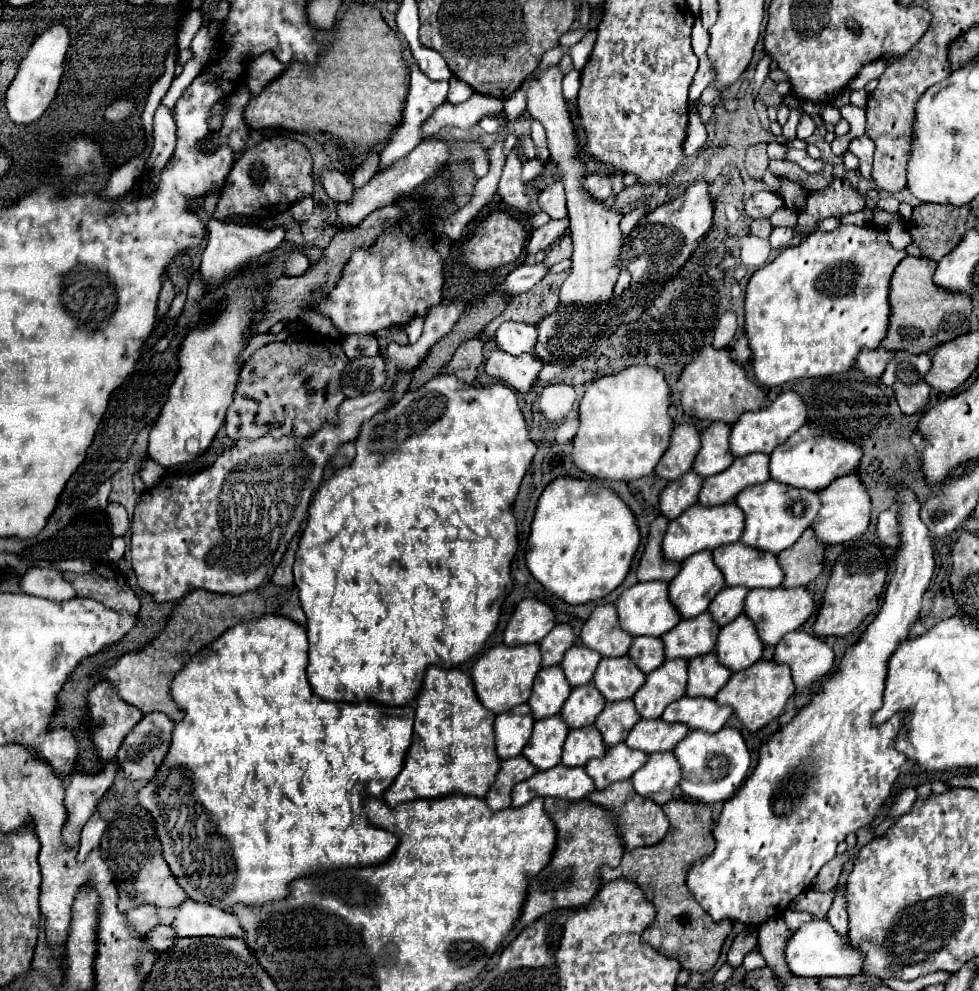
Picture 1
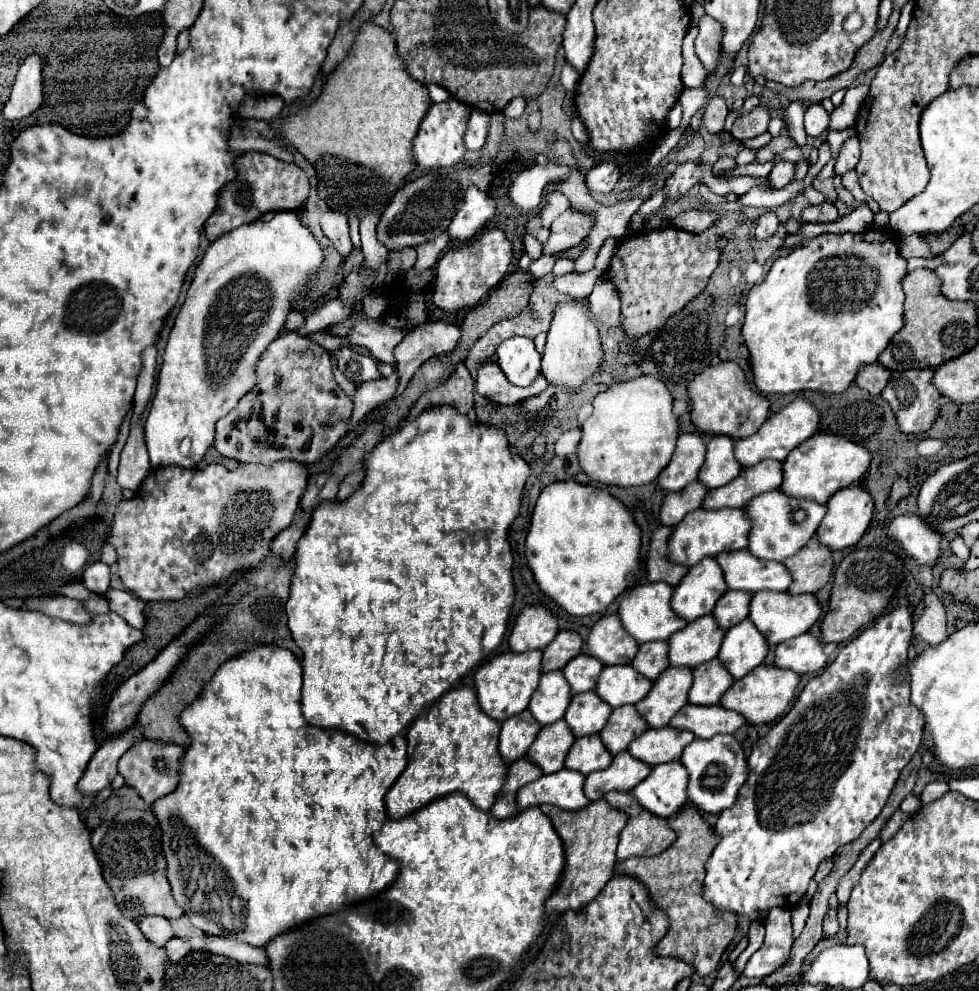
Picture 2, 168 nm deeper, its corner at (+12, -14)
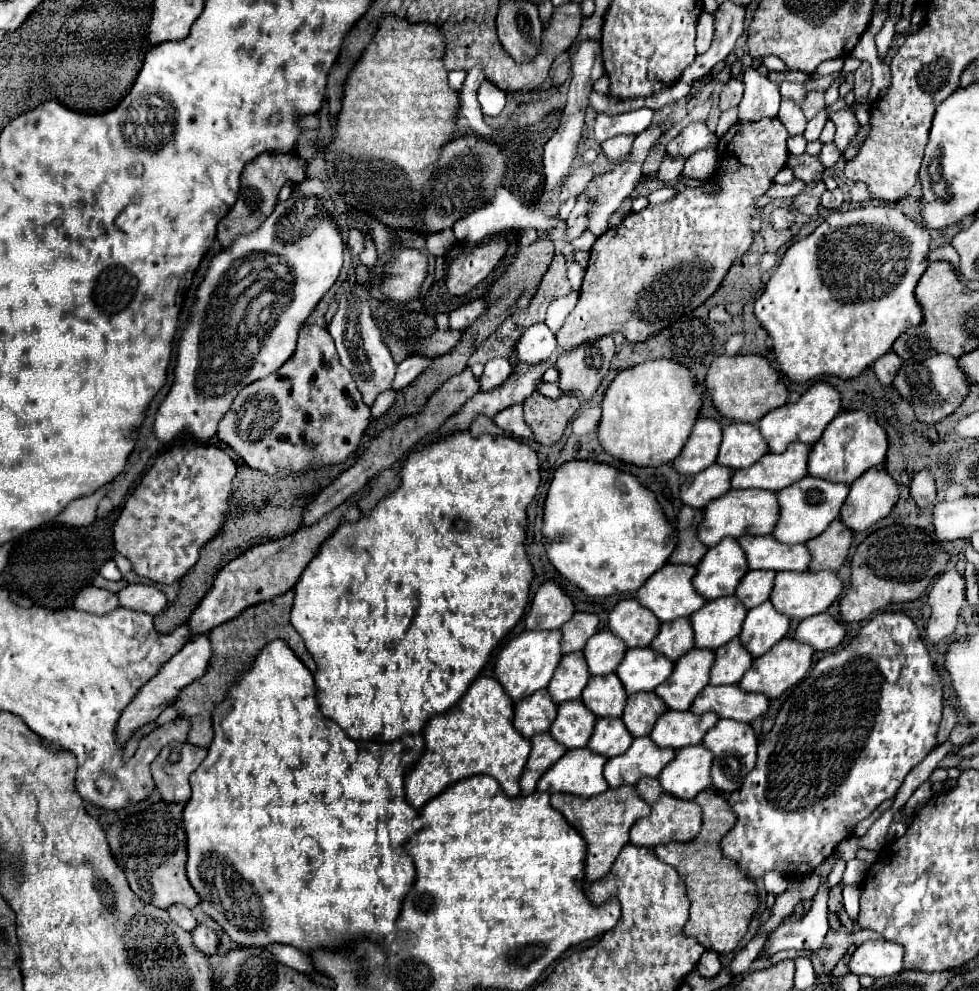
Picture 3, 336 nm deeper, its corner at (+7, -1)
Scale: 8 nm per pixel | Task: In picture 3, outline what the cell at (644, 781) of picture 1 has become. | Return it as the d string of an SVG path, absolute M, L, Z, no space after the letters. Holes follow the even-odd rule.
M705 745L679 749L675 759L661 771L661 787L679 799L693 799L711 785L713 753Z

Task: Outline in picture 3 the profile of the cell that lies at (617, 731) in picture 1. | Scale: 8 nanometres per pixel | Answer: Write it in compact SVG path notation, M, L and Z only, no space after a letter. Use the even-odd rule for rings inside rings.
M633 693L627 699L627 707L623 713L623 721L633 737L649 735L655 721L667 711L663 699L651 693Z

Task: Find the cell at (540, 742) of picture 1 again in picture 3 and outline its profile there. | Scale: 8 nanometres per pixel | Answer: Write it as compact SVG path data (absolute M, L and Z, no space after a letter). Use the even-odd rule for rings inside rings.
M581 699L565 701L559 705L557 719L551 725L549 733L563 743L567 749L585 747L593 733L597 717L583 705Z

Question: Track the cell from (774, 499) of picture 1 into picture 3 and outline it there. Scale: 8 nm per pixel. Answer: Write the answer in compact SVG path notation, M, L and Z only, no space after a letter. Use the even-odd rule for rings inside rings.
M805 477L781 489L777 493L781 505L781 517L777 521L773 537L785 545L797 545L797 543L807 543L809 539L821 535L829 527L829 523L839 517L839 509L847 499L847 493L849 493L849 485L831 483L819 477Z

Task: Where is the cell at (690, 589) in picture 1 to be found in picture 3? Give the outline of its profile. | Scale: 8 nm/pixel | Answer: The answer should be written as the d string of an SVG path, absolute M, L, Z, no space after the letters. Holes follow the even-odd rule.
M729 537L711 547L701 559L693 585L705 599L727 597L735 593L739 581L747 571L749 567L745 551L741 549L737 539Z

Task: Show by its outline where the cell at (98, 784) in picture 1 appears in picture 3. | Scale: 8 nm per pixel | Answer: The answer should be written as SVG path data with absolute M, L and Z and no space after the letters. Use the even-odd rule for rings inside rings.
M197 635L193 637L193 641L189 641L175 657L171 657L161 669L159 673L145 685L139 689L139 693L135 695L135 699L127 705L127 709L123 711L121 719L119 719L119 727L117 727L117 737L119 737L119 743L125 743L139 727L155 721L171 703L175 703L175 699L179 697L179 693L191 685L193 681L201 679L209 667L209 661L211 661L211 641L209 641L209 635Z

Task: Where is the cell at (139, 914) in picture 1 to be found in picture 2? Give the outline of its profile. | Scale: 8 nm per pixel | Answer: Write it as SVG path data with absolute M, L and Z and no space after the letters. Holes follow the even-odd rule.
M160 916L142 918L138 922L138 928L152 946L164 946L164 942L168 942L168 938L174 936L170 922L166 918L160 918Z

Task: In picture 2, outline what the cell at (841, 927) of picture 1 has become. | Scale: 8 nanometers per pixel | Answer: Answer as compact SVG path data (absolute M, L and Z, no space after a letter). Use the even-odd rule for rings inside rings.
M874 838L864 850L862 850L862 854L858 856L858 860L854 862L854 866L840 878L840 882L838 882L838 888L836 888L836 896L838 896L838 908L842 908L842 906L846 906L846 902L848 902L848 898L850 898L850 890L852 890L852 886L856 884L856 880L860 880L860 874L862 874L862 870L866 868L866 864L868 864L868 860L876 854L876 850L880 848L880 838Z

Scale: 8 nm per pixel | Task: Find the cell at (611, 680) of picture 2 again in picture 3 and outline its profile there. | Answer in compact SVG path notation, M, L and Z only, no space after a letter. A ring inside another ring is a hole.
M633 647L627 649L625 659L615 673L623 681L627 693L655 691L655 687L673 673L673 665L671 659L651 647Z

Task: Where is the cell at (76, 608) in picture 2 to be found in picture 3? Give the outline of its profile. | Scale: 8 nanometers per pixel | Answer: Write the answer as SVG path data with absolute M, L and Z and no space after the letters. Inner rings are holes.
M85 587L77 597L75 597L75 609L95 613L95 615L105 615L113 609L119 607L119 599L115 593L99 587Z

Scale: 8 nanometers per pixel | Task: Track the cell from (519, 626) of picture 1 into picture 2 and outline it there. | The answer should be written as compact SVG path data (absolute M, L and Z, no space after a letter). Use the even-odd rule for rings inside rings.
M526 606L520 610L508 636L512 652L528 652L546 648L558 632L556 618L542 606Z

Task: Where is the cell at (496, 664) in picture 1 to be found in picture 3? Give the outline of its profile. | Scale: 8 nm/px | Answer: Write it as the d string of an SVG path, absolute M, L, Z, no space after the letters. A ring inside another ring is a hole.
M523 631L515 639L511 639L499 653L495 661L495 677L517 703L535 693L537 689L549 685L561 657L561 631Z

